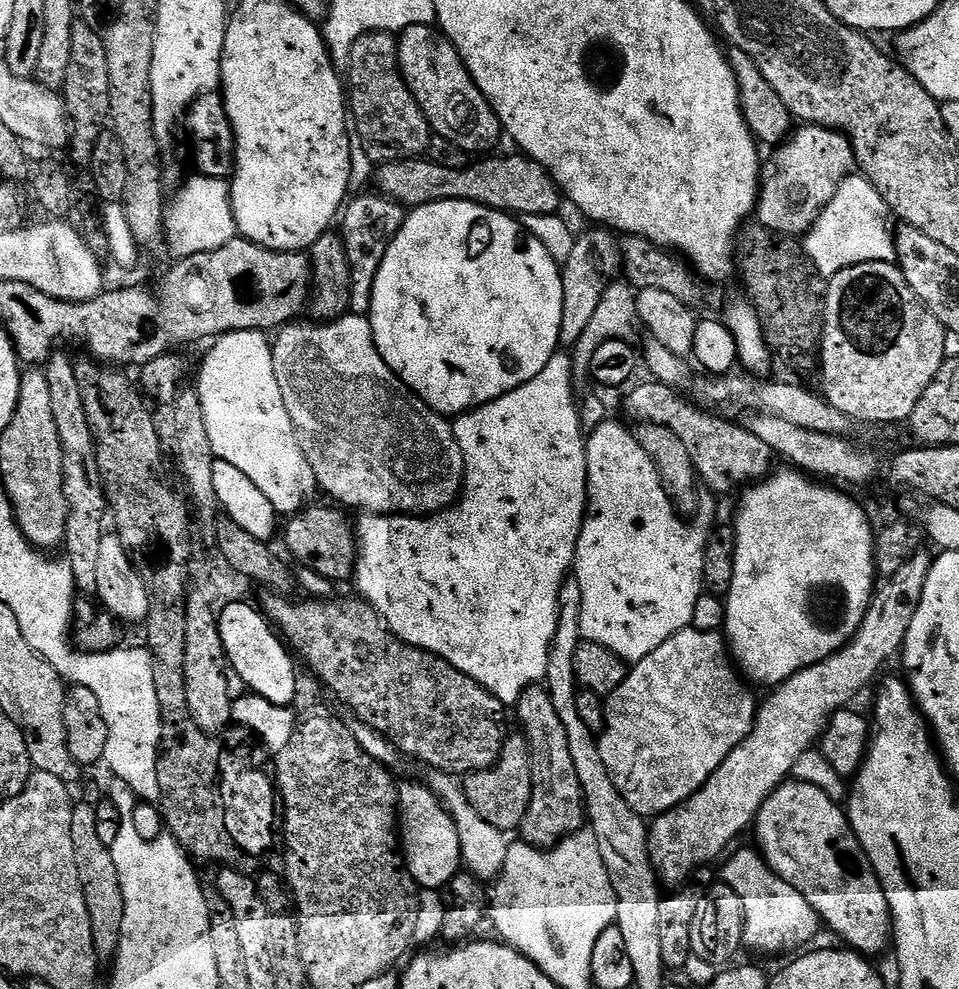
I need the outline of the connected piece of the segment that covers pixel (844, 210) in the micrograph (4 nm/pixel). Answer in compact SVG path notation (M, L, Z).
M853 174L840 183L834 198L822 210L814 226L803 241L808 257L814 262L821 276L831 278L850 266L862 262L893 263L896 259L896 242L893 229L888 229L890 213L884 204L882 194L863 174Z

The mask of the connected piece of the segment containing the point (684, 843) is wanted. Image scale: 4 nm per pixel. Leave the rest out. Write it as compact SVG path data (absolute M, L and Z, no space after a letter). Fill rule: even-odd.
M921 550L914 553L892 576L882 582L884 584L878 594L865 607L862 626L846 647L814 666L803 668L777 685L771 691L773 693L770 698L765 703L763 701L757 709L755 725L750 734L729 754L726 762L722 762L722 766L714 770L711 778L692 797L670 812L661 812L651 821L648 830L648 857L661 885L682 883L695 868L710 863L743 828L751 829L766 798L779 784L785 783L792 776L792 767L796 765L800 755L813 751L830 718L837 711L849 707L851 701L873 680L874 674L886 660L903 649L910 622L913 621L922 598L922 586L929 576L934 559L932 554L926 552Z

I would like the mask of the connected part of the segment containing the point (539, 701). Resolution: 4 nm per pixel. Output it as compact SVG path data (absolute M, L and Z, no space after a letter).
M540 684L528 687L520 695L514 712L517 712L523 735L528 740L532 786L531 804L524 815L520 834L525 843L547 850L583 827L586 820L584 795L571 757L566 726L550 701L547 689Z

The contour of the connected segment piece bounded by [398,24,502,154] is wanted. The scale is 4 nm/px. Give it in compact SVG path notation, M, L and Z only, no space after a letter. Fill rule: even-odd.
M412 25L399 33L400 73L404 75L410 94L418 102L428 126L435 135L450 138L469 154L488 154L502 140L500 120L490 102L478 90L474 78L462 62L458 50L449 42L439 27Z

